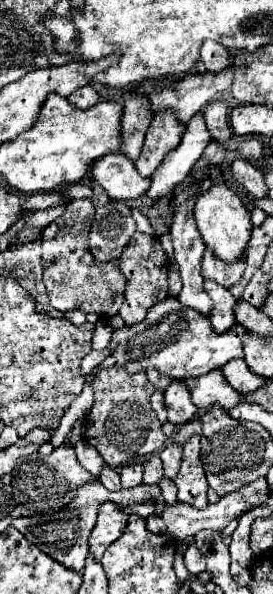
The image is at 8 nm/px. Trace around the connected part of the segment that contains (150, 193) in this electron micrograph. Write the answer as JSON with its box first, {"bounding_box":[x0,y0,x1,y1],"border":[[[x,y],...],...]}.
{"bounding_box":[147,112,211,200],"border":[[[199,112],[199,114],[195,114],[195,118],[191,118],[191,122],[187,122],[187,130],[185,130],[179,146],[173,148],[163,158],[163,162],[151,176],[151,188],[147,190],[147,198],[161,200],[161,198],[169,196],[173,192],[173,188],[189,176],[193,164],[201,158],[209,140],[211,140],[211,134],[205,126],[203,114]]]}

